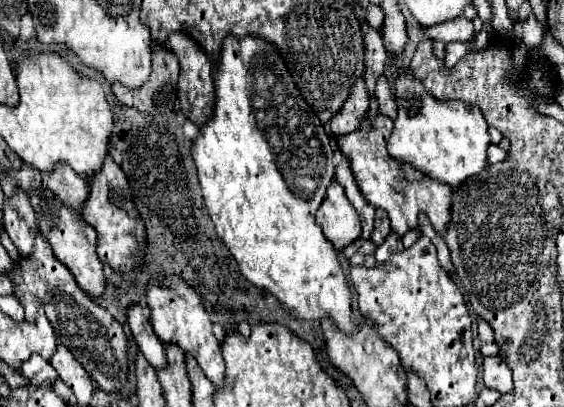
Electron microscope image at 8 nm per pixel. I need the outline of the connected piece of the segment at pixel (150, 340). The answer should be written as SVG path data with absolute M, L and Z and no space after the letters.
M130 304L128 308L128 324L132 330L132 336L140 348L140 352L146 356L146 360L154 368L166 366L166 354L164 354L164 344L158 340L154 334L148 316L144 314L144 308L140 304Z

